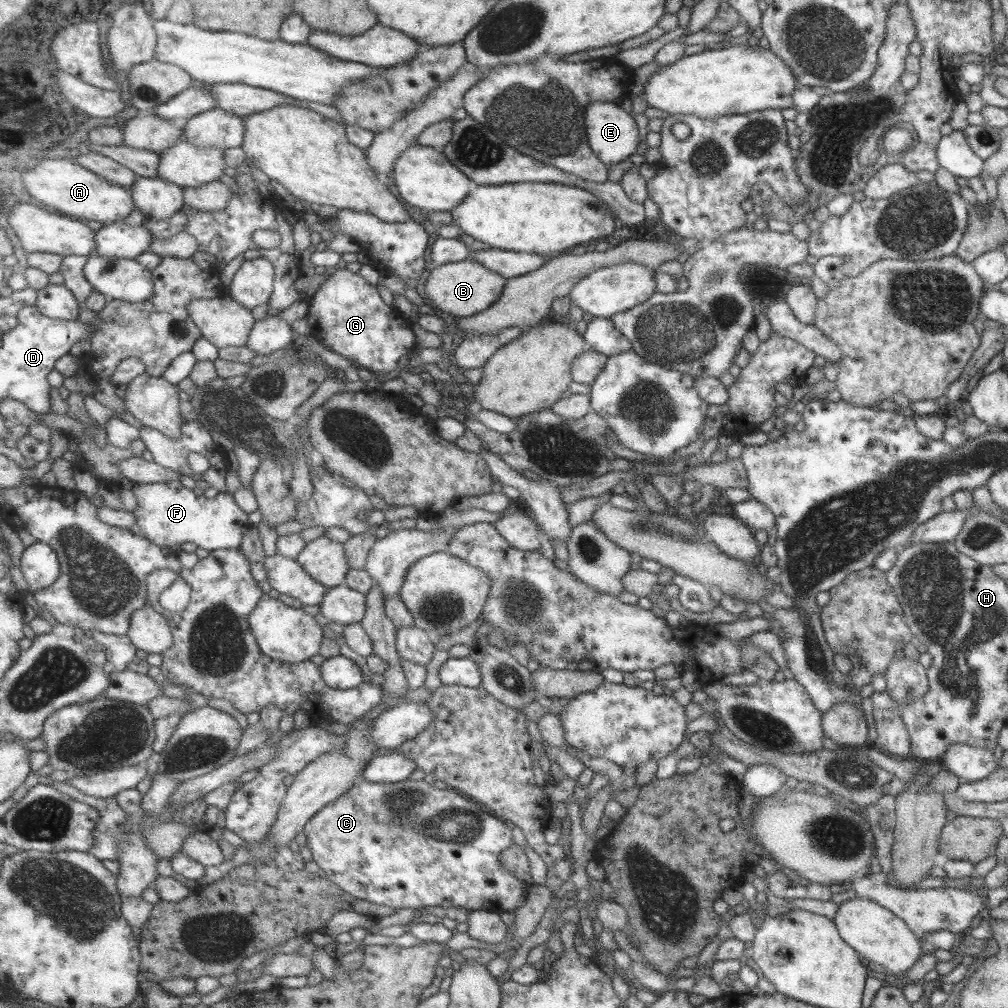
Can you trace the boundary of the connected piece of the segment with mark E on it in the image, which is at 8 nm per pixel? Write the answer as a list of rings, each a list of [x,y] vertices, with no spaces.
[[[589,101],[586,104],[585,115],[586,137],[590,149],[595,156],[602,159],[603,164],[609,168],[629,158],[634,153],[639,140],[637,139],[637,127],[631,115],[621,109],[614,102]]]

